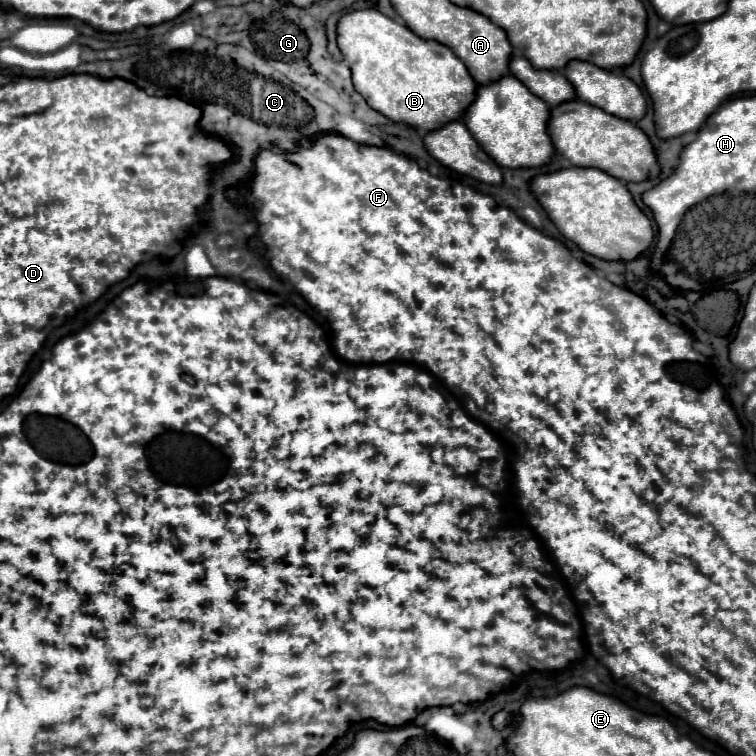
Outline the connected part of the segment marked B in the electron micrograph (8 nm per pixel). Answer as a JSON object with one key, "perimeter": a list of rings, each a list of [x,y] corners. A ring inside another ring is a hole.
{"perimeter":[[[358,9],[342,15],[336,27],[336,41],[340,53],[350,65],[354,89],[366,99],[372,109],[380,111],[396,123],[402,121],[406,125],[422,127],[428,131],[432,129],[432,125],[440,125],[440,121],[460,119],[464,109],[474,101],[476,83],[470,77],[466,65],[446,45],[418,37],[406,25],[396,23],[376,9]]]}

